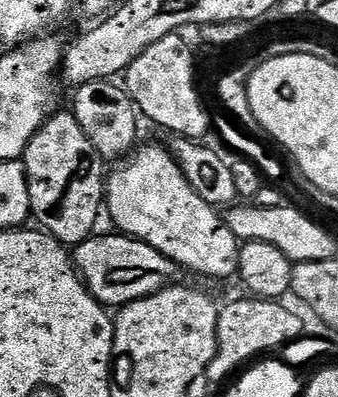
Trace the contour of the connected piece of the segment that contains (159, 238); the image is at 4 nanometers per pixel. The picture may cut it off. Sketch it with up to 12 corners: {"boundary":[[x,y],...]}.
{"boundary":[[165,145],[106,179],[121,233],[206,278],[238,272],[240,240]]}

